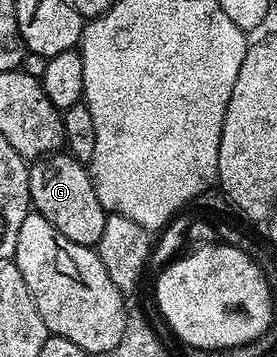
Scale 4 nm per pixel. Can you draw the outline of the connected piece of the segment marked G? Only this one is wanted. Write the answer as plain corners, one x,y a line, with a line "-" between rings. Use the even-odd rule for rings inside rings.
63,150
40,156
29,168
29,190
32,209
61,230
69,242
77,242
86,248
96,247
109,213
101,206
90,171
83,163

